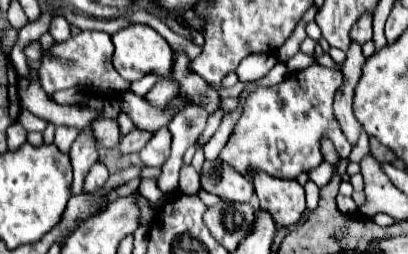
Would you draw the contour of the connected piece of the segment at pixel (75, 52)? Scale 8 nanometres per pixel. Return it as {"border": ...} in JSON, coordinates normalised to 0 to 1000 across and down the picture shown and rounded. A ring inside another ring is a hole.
{"border":[[[206,118],[191,142],[167,150],[162,165],[127,173],[113,213],[103,220],[103,260],[93,268],[93,307],[113,370],[132,370],[137,354],[157,346],[201,346],[216,339],[225,307],[245,307],[245,252],[250,244],[250,370],[265,386],[275,362],[319,362],[319,323],[299,315],[294,291],[275,260],[275,157],[270,134],[240,118]]]}

